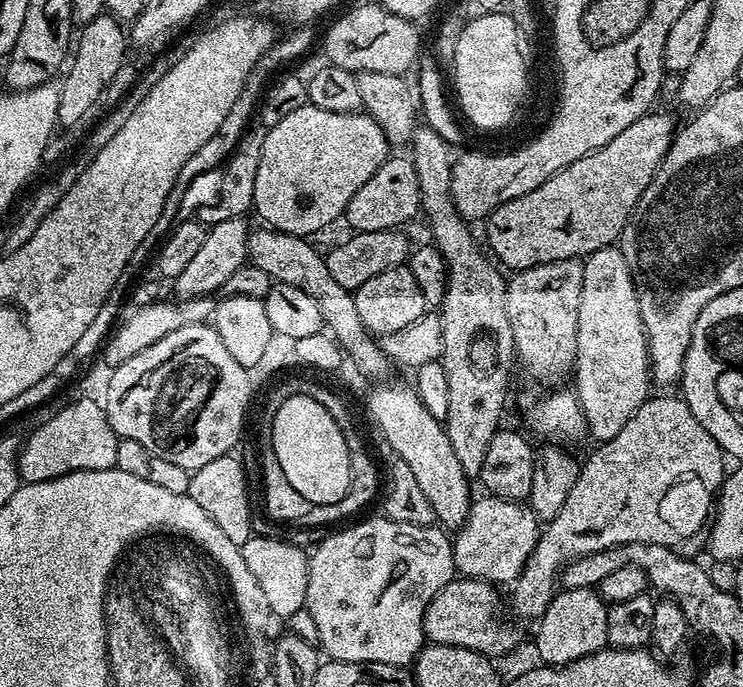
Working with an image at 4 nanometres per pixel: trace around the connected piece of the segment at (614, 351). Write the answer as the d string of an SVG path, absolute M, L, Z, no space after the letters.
M609 246L594 250L588 256L583 257L582 263L584 266L584 281L582 282L582 302L578 305L578 346L576 347L576 363L574 365L574 377L576 376L574 391L576 393L576 400L580 403L580 410L584 413L584 427L587 435L589 437L593 436L596 442L603 442L614 438L614 434L618 434L618 430L622 430L622 426L626 426L626 422L630 422L630 418L634 418L638 406L642 406L650 399L648 384L651 385L653 379L648 362L648 339L644 333L644 323L638 310L636 281L632 275L630 266L626 262L626 258L620 253L619 247Z

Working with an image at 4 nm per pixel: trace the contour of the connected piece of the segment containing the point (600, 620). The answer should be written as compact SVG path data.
M570 588L557 591L552 597L550 606L538 618L540 629L536 632L536 652L540 655L539 663L544 666L559 666L569 664L578 658L586 658L595 652L601 652L609 647L608 635L606 634L606 618L608 617L609 605L596 588Z

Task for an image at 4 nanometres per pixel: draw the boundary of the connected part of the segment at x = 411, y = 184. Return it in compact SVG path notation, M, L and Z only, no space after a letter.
M389 155L387 160L358 186L358 194L350 198L350 202L344 207L343 219L348 220L353 233L377 232L387 228L399 229L400 224L415 218L421 211L418 174L415 173L415 166L407 155Z

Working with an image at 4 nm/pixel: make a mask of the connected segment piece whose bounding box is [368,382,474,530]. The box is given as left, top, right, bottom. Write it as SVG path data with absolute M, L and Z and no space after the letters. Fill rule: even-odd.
M380 382L376 389L373 390L372 393L368 396L368 412L372 415L372 420L374 423L380 427L380 432L384 435L384 440L389 444L390 447L396 451L394 454L396 460L401 460L402 462L406 462L406 466L410 466L410 471L414 473L414 478L418 482L419 488L422 490L422 494L426 494L426 499L430 501L430 506L434 506L434 514L436 515L436 520L439 521L441 525L445 529L448 530L458 530L462 525L466 522L466 518L468 517L468 511L472 508L472 502L474 499L474 493L472 493L472 488L470 485L470 478L466 473L462 470L462 465L458 462L458 457L454 454L454 447L450 444L450 438L447 437L447 430L445 425L441 423L441 421L436 420L434 418L434 414L430 414L430 410L426 410L426 406L422 406L422 402L418 398L418 394L416 393L415 387L409 386L408 388L404 384L384 384L388 382Z

